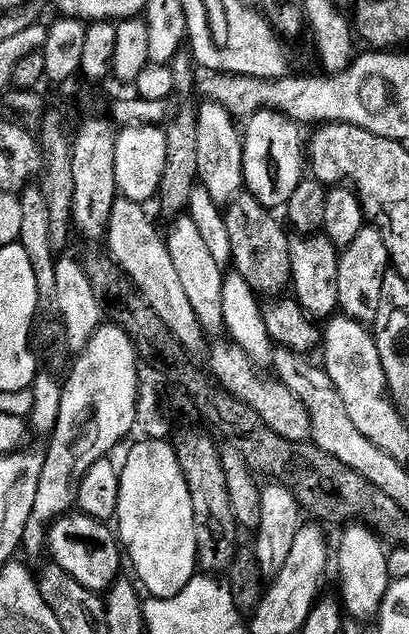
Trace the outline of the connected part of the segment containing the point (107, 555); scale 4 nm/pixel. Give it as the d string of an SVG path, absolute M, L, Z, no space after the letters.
M81 513L64 515L50 527L48 555L54 558L51 559L53 566L64 569L64 573L80 581L84 589L99 593L109 591L120 577L118 570L122 563L124 567L124 551L117 534L107 524Z

